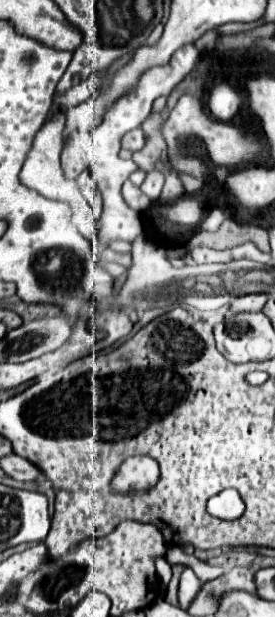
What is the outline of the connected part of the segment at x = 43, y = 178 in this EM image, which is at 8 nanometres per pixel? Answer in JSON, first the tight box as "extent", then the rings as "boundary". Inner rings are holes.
{"extent":[19,113,96,237],"boundary":[[[52,113],[46,119],[44,127],[34,137],[34,143],[30,147],[30,155],[26,157],[26,163],[22,167],[19,178],[23,185],[34,189],[34,191],[38,191],[46,199],[56,199],[56,201],[70,203],[72,205],[72,211],[74,211],[74,215],[72,215],[74,225],[80,229],[80,233],[84,237],[90,237],[90,231],[94,233],[96,223],[90,223],[90,215],[88,215],[84,197],[76,191],[76,183],[74,181],[68,181],[64,177],[62,167],[60,167],[60,151],[62,151],[62,137],[60,137],[60,133],[62,133],[62,127],[64,127],[64,113]]]}

